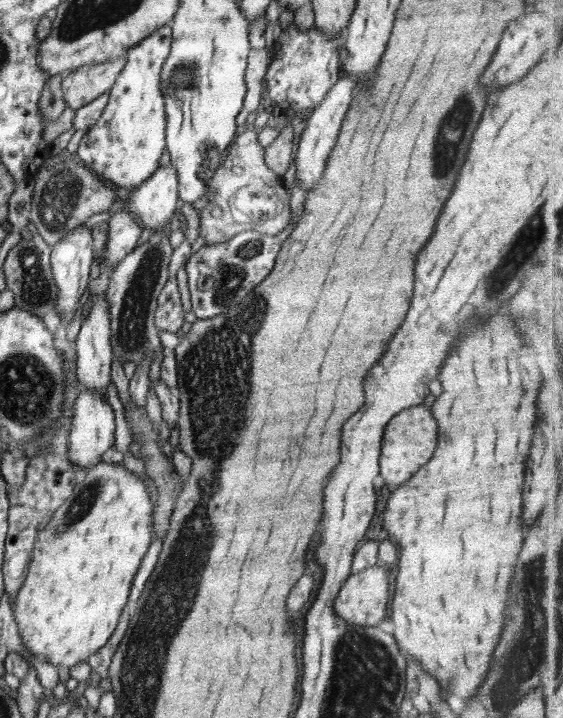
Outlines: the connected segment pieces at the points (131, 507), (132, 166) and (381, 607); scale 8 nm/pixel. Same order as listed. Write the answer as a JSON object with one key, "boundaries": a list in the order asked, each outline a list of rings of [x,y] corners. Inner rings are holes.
{"boundaries":[[[[100,462],[96,464],[94,468],[91,468],[79,477],[74,486],[74,492],[70,495],[70,498],[58,507],[50,521],[44,525],[44,528],[38,531],[36,535],[36,541],[33,544],[33,551],[31,560],[29,562],[28,574],[22,583],[22,587],[18,589],[18,594],[13,604],[14,619],[16,622],[21,642],[23,646],[34,656],[44,656],[48,664],[54,665],[54,667],[62,667],[72,669],[83,661],[86,662],[90,656],[93,656],[103,648],[110,636],[116,630],[120,616],[123,614],[123,610],[127,604],[127,600],[132,588],[133,578],[138,572],[138,567],[148,551],[150,543],[152,543],[152,517],[153,510],[155,509],[152,504],[152,496],[150,496],[150,488],[139,479],[134,473],[129,472],[128,469],[122,464],[114,464],[107,462]]],[[[164,24],[156,29],[140,44],[128,48],[126,64],[118,74],[116,82],[108,92],[108,102],[102,116],[88,129],[82,137],[75,159],[85,164],[96,175],[102,176],[104,181],[124,190],[135,190],[154,174],[160,167],[160,158],[164,155],[166,112],[164,112],[164,96],[160,92],[160,77],[162,67],[171,49],[171,24]]],[[[377,562],[351,575],[343,582],[334,600],[334,610],[342,619],[352,625],[376,627],[386,616],[390,600],[389,567]]]]}

